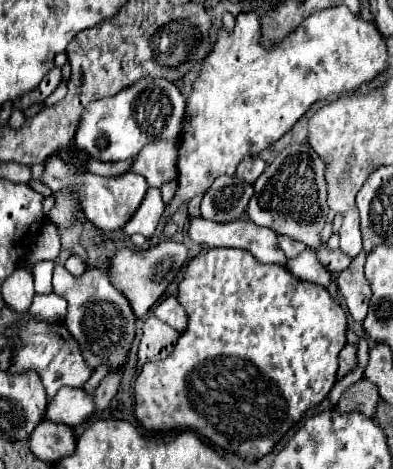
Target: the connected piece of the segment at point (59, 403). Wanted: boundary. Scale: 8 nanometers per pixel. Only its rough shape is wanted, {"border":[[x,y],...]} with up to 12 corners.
{"border":[[62,387],[46,419],[76,427],[94,411],[84,389]]}

